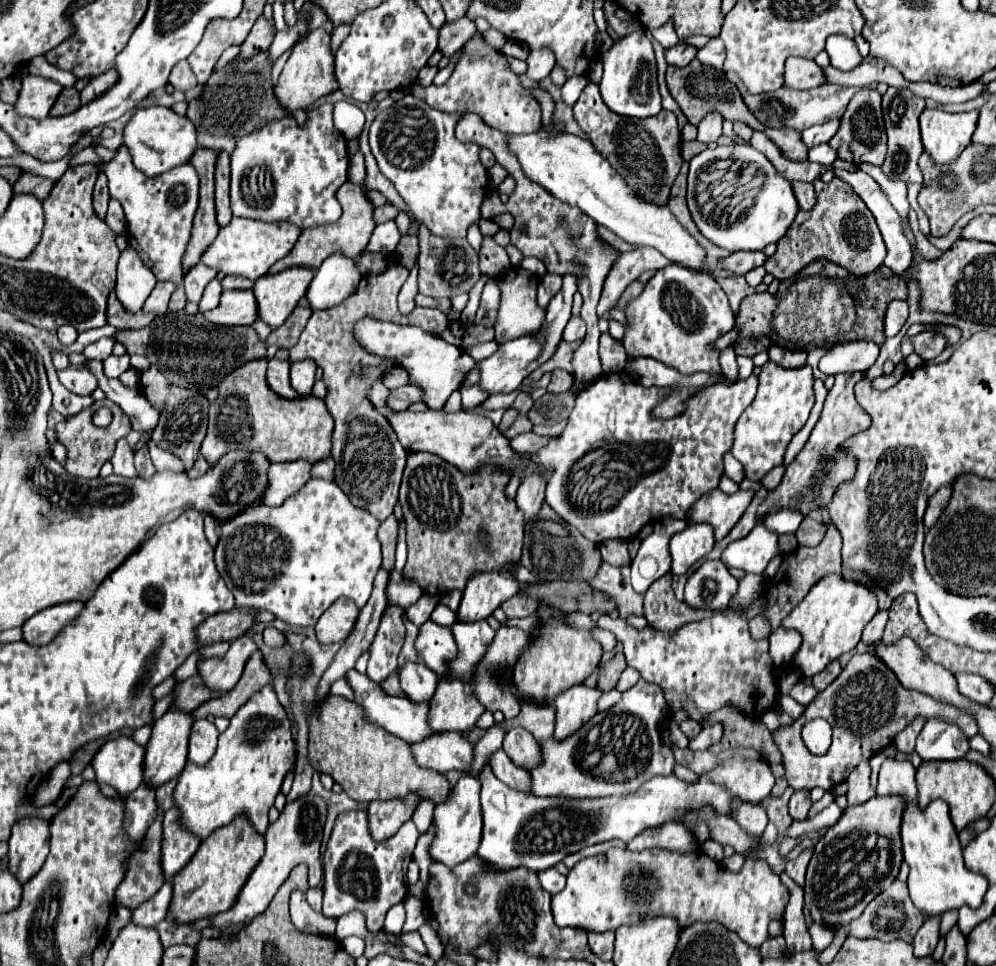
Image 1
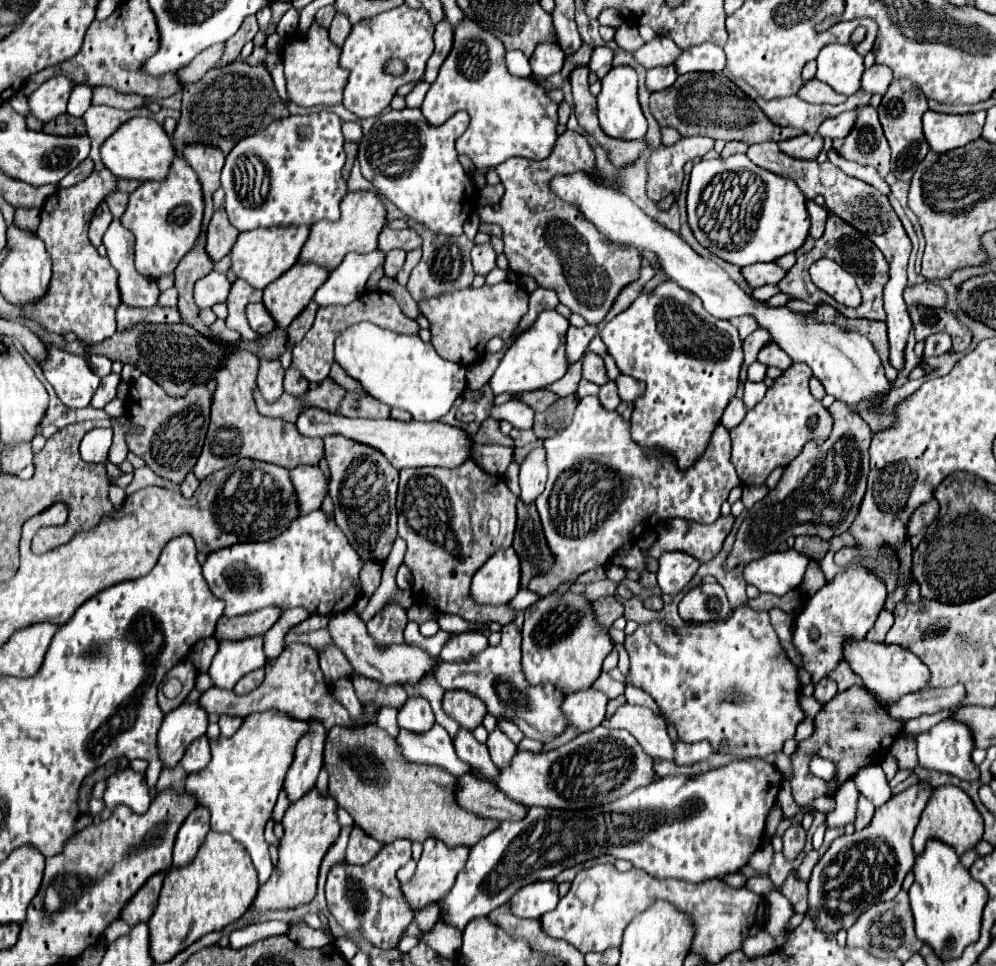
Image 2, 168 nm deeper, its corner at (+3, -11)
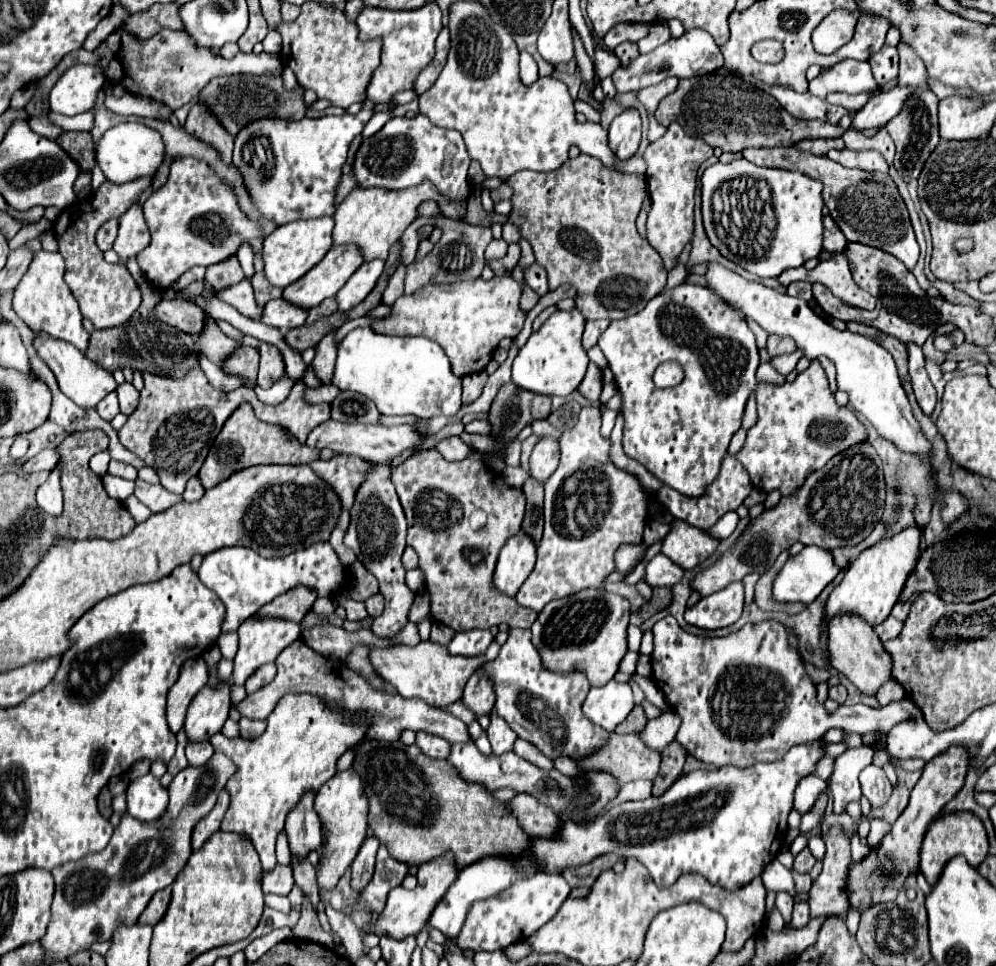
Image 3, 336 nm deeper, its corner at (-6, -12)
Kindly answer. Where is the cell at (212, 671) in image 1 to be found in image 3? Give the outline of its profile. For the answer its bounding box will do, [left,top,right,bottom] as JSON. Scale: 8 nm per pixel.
[233,617,301,685]

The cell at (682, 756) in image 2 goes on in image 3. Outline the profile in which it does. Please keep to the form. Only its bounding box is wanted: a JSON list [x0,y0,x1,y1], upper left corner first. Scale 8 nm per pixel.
[653,741,685,795]

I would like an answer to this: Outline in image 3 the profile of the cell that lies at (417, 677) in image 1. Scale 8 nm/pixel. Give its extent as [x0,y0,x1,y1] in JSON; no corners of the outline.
[417,731,451,759]

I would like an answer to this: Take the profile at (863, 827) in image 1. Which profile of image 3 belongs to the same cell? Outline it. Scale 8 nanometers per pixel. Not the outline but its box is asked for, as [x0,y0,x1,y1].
[847,747,969,911]

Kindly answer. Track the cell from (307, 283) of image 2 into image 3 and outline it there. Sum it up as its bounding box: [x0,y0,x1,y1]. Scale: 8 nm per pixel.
[283,245,363,309]

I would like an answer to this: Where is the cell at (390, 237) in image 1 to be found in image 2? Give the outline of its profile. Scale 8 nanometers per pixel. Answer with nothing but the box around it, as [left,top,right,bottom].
[314,248,384,306]

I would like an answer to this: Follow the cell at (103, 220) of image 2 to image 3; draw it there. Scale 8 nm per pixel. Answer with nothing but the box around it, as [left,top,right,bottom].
[97,219,117,251]

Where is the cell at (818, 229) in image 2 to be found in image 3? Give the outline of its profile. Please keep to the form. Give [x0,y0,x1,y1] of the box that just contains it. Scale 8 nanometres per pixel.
[823,215,847,253]

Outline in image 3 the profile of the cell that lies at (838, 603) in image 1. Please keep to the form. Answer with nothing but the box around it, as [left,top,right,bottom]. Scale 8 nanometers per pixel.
[821,525,923,657]

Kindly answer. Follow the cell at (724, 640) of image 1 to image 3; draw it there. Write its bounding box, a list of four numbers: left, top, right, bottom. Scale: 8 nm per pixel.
[651,617,921,767]

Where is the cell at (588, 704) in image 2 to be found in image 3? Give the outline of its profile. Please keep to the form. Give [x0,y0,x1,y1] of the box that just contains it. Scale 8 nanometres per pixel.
[583,681,635,731]

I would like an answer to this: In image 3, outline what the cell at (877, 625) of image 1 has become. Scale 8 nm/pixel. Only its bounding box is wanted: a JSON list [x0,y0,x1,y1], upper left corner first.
[873,615,903,641]

